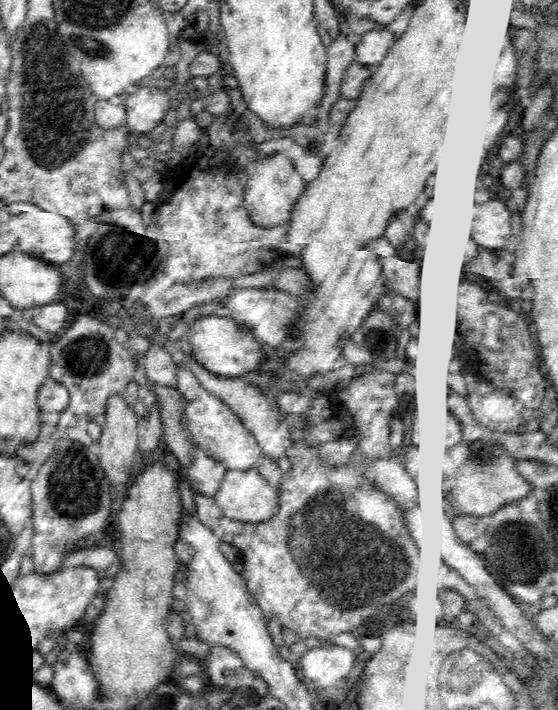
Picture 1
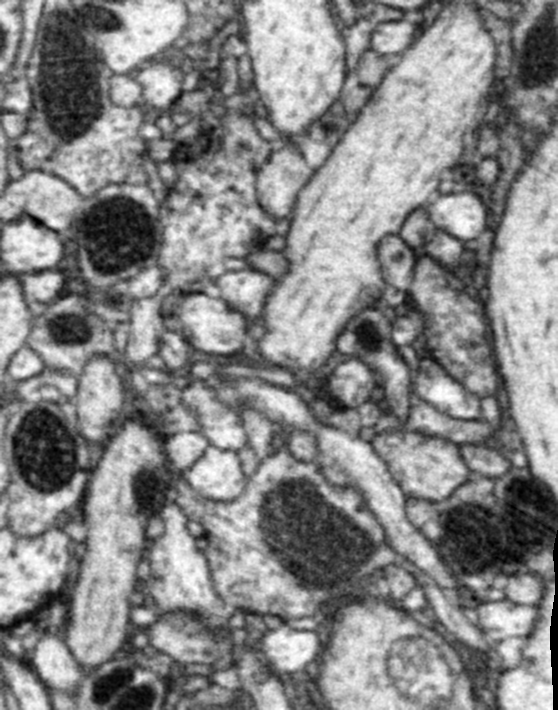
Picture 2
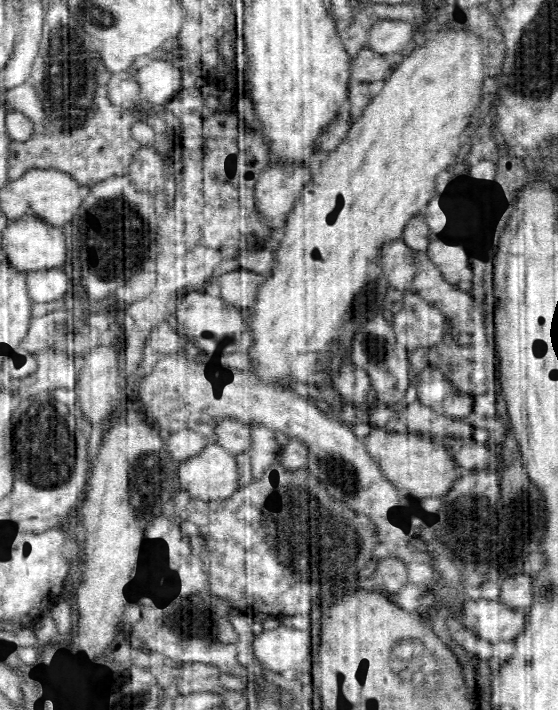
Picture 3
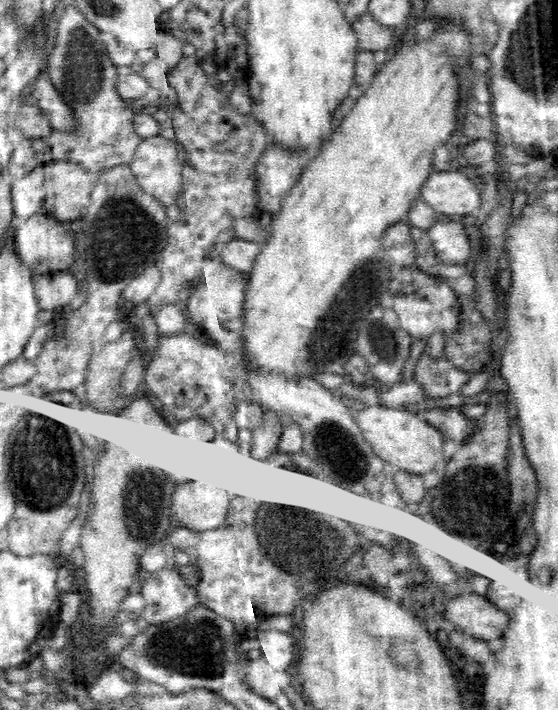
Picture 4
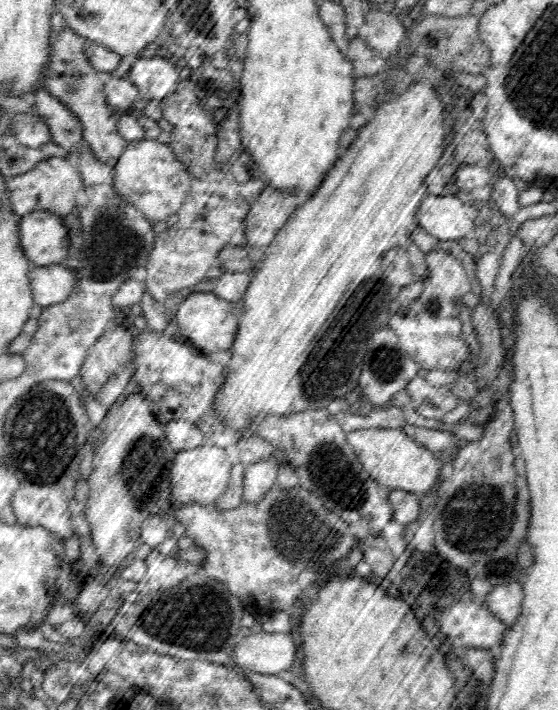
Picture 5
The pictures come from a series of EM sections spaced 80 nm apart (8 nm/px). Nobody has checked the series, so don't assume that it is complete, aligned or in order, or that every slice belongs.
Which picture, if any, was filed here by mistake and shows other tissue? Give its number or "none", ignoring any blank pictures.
none

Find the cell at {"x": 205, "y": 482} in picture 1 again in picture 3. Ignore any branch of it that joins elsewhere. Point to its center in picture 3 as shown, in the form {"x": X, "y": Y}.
{"x": 184, "y": 444}

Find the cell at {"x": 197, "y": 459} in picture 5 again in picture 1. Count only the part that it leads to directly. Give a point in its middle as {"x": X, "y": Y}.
{"x": 245, "y": 497}

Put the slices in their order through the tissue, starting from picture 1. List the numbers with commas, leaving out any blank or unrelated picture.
1, 2, 3, 4, 5

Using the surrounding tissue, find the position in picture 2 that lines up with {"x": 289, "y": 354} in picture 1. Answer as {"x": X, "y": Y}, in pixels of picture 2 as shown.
{"x": 276, "y": 336}

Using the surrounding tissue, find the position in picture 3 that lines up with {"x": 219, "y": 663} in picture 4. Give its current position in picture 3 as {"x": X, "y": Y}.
{"x": 221, "y": 638}

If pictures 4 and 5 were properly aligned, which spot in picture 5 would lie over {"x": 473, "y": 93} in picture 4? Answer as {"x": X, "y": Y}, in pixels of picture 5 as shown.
{"x": 472, "y": 114}

